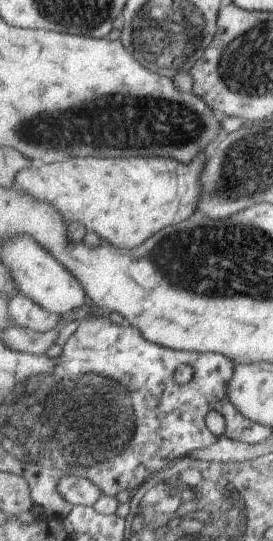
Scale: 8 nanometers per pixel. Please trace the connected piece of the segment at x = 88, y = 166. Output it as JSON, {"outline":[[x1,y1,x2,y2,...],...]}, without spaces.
{"outline":[[204,153,190,163,168,157,76,157,22,171,16,189,55,205,68,224,80,221,116,247,134,249,164,227,196,213,203,197,201,177,208,159]]}

